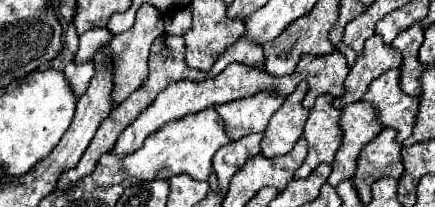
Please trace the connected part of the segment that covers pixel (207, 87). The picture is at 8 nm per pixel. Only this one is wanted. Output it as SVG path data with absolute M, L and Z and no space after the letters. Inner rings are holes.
M229 64L221 74L217 74L211 80L205 82L193 82L193 80L183 80L183 82L173 82L169 84L151 104L151 108L143 110L141 116L127 126L127 130L119 136L113 152L119 156L125 156L129 152L135 152L137 148L143 146L143 140L153 134L155 130L159 130L163 124L189 116L189 114L197 114L213 104L221 104L221 102L231 102L241 100L247 96L255 96L255 92L267 92L267 88L277 88L277 78L273 78L271 74L263 72L257 68L249 68L245 64Z

